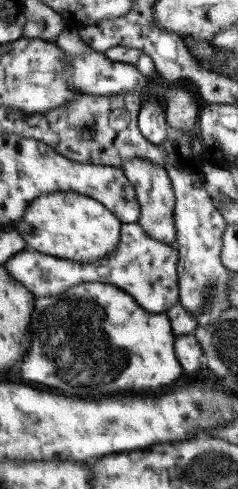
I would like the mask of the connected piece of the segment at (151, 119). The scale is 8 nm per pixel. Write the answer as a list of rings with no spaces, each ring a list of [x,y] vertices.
[[[150,99],[139,106],[137,128],[146,141],[153,143],[155,146],[163,143],[167,136],[168,125],[161,100]]]

